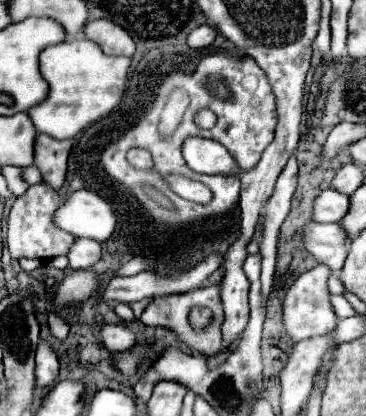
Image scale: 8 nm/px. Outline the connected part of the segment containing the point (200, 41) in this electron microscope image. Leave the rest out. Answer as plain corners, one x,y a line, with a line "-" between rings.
202,24
198,28
194,28
190,34
188,34
188,46
192,48
206,48
214,42
216,38
216,30
210,28
208,24

